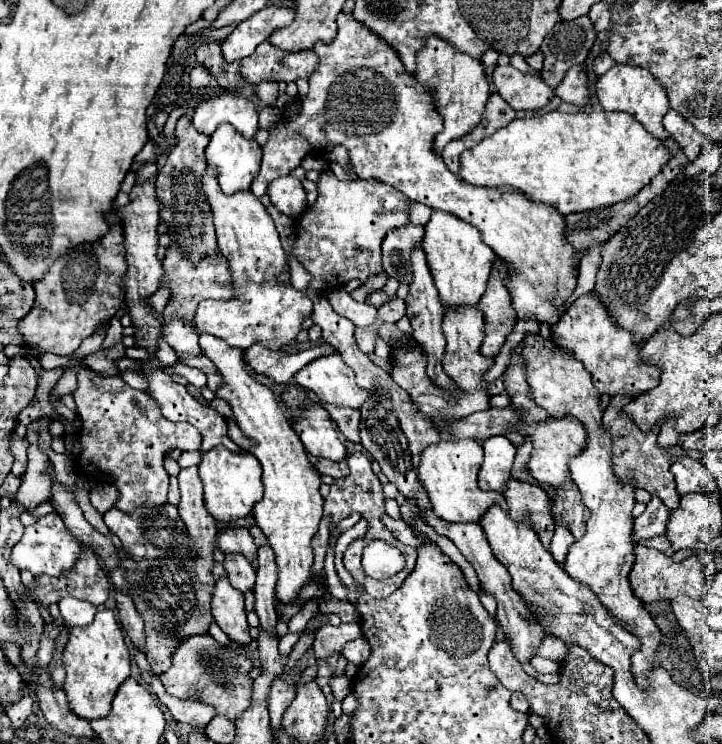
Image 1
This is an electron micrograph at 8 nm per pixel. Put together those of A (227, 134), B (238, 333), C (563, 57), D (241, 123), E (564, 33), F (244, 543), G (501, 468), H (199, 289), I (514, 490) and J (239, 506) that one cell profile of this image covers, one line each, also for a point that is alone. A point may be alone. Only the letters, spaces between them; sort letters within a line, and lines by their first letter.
A
B
C E
D
F
G
H
I
J

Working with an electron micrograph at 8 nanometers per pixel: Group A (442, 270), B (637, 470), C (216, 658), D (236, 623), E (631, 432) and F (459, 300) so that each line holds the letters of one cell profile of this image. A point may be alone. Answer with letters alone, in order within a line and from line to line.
A F
B E
C
D

